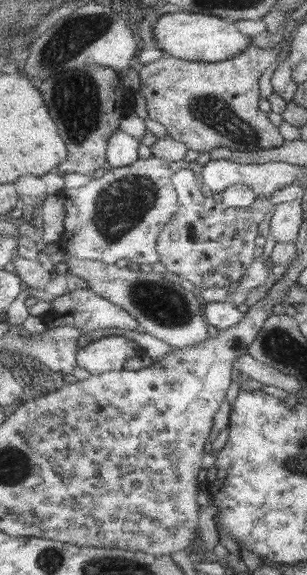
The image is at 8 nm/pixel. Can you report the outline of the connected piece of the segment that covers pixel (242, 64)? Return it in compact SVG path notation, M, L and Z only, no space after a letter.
M281 41L271 51L249 45L241 55L216 63L186 61L163 54L159 61L137 67L141 80L138 92L146 100L150 119L163 125L170 137L182 141L188 149L197 153L204 151L209 153L219 146L241 153L280 148L286 142L284 135L280 132L280 128L270 120L268 114L259 111L259 101L261 101L259 81L261 81L261 75L273 65L273 61L277 61L285 43L287 41Z

